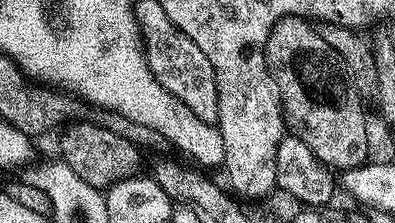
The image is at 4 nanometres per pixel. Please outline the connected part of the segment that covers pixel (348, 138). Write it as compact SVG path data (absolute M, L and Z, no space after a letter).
M298 16L282 17L268 34L264 60L280 93L280 107L291 135L306 142L313 154L332 170L359 168L369 159L365 101L352 84L338 50L322 39L315 26Z

